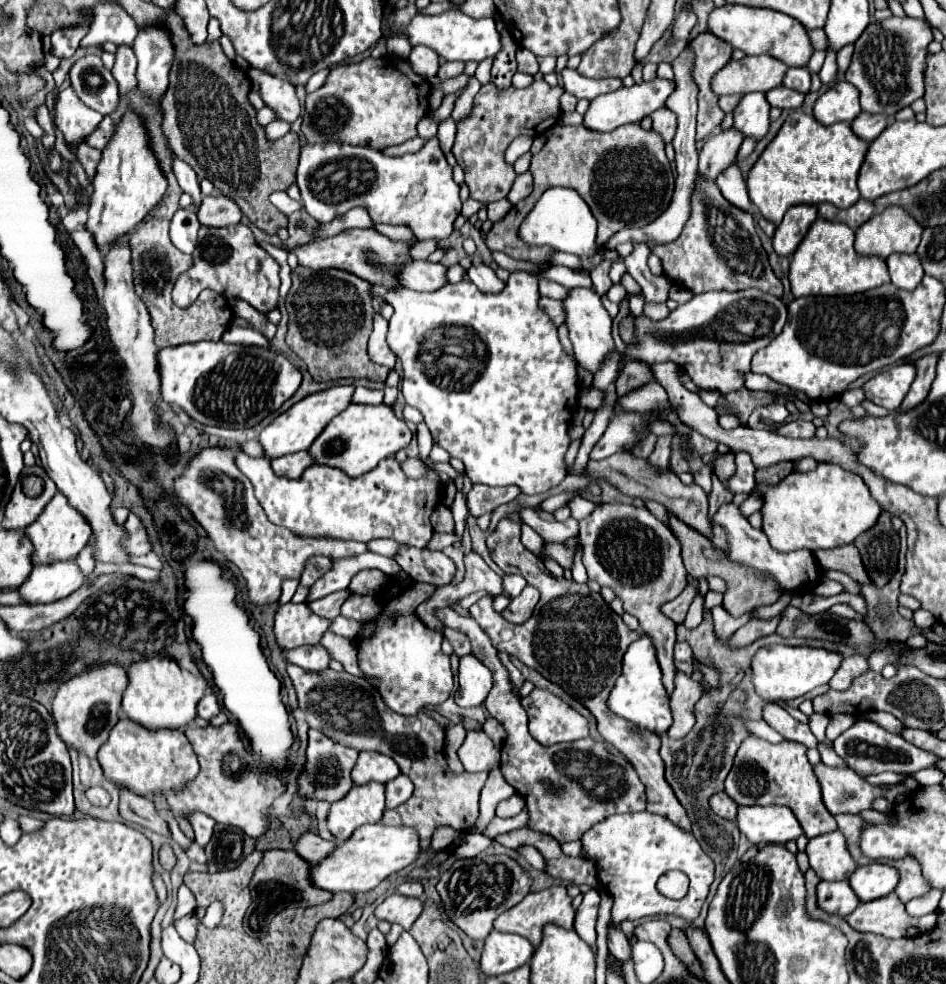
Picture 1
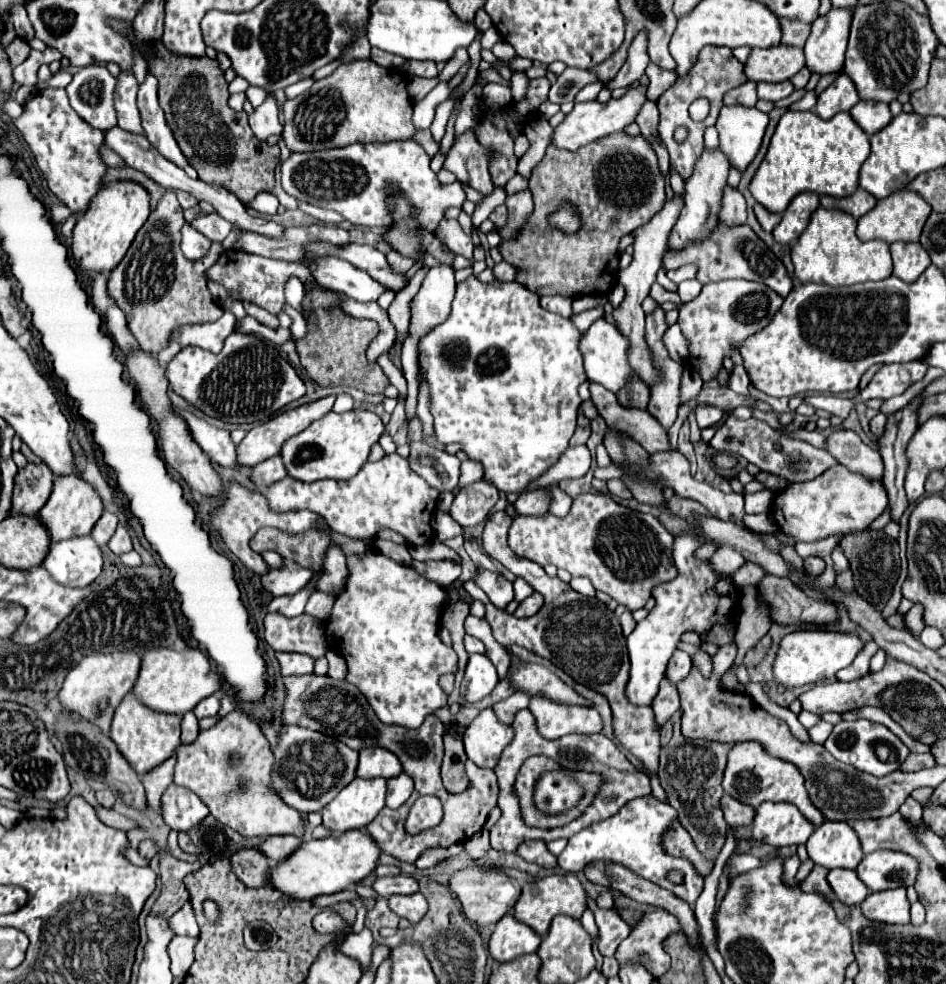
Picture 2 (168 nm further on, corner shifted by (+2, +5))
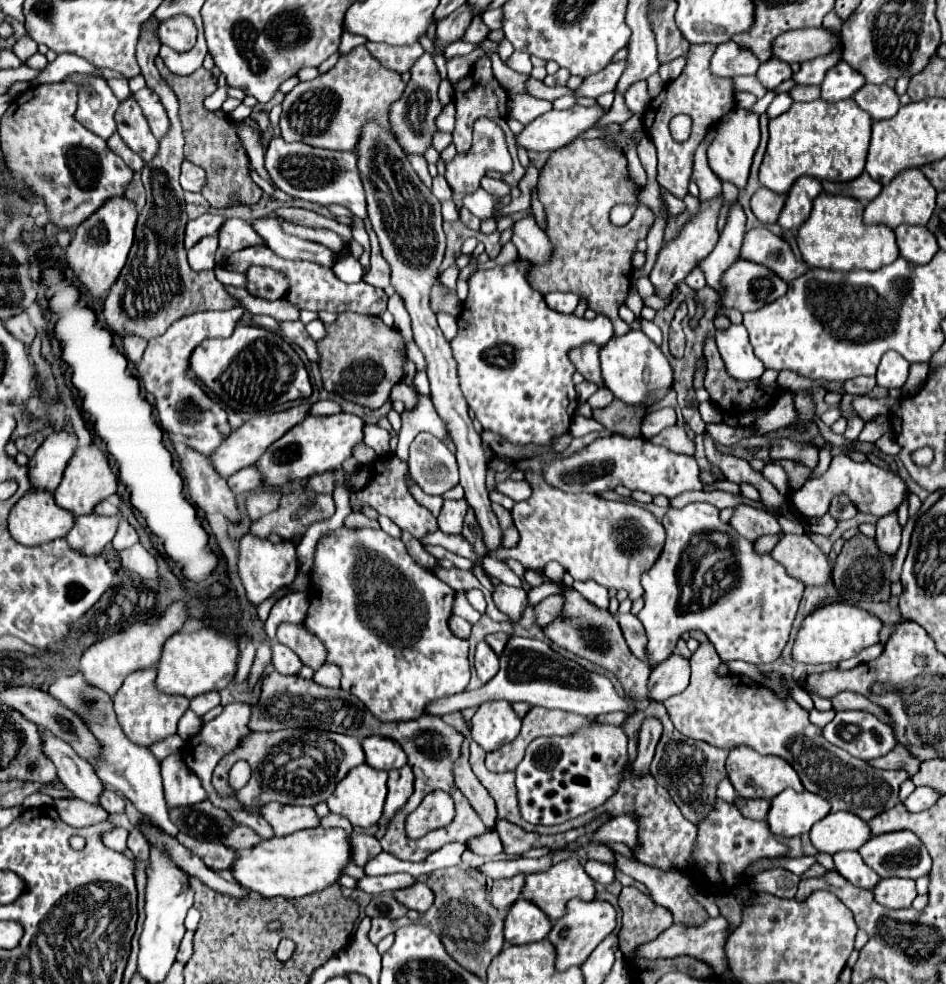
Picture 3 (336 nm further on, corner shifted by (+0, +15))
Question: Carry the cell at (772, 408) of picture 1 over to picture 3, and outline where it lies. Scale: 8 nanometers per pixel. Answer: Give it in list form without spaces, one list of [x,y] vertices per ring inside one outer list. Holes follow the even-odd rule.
[[[731,325],[727,331],[717,331],[715,339],[725,369],[733,379],[753,381],[763,374],[765,367],[755,357],[743,325]]]

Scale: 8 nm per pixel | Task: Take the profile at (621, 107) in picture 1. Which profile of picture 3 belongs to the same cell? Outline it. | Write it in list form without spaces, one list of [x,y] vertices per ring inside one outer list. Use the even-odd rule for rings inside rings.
[[[575,105],[565,111],[549,111],[531,121],[515,139],[517,145],[535,151],[555,151],[563,145],[573,143],[587,129],[597,127],[599,119],[607,111],[601,105],[581,107]]]

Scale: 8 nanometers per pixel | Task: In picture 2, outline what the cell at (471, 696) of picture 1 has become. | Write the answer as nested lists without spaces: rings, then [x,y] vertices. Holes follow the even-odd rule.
[[[469,655],[465,679],[463,679],[463,695],[467,701],[479,701],[489,695],[499,683],[497,669],[489,661],[487,655]]]

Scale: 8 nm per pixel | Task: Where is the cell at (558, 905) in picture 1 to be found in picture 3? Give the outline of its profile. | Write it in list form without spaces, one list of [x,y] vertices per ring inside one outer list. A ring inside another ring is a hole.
[[[569,857],[567,861],[561,861],[557,865],[551,865],[547,871],[543,873],[531,873],[525,879],[525,887],[521,891],[521,897],[535,901],[535,905],[539,905],[543,909],[545,915],[549,915],[551,921],[557,921],[559,917],[565,915],[565,903],[573,897],[579,897],[583,901],[589,901],[595,897],[595,885],[593,879],[585,873],[583,865],[579,863],[577,857]]]

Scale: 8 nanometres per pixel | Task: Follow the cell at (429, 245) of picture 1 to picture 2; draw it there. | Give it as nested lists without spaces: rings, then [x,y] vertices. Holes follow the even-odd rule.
[[[395,251],[387,253],[387,261],[389,261],[391,271],[397,275],[407,275],[407,271],[413,267],[413,259],[403,259],[403,257],[395,255]]]

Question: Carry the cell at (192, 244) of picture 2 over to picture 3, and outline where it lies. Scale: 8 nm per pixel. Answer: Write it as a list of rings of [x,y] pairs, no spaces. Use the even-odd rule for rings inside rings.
[[[217,235],[203,237],[201,241],[197,241],[197,245],[193,245],[193,249],[189,249],[189,265],[195,271],[213,269],[215,267],[215,263],[213,263],[215,249],[217,249]]]

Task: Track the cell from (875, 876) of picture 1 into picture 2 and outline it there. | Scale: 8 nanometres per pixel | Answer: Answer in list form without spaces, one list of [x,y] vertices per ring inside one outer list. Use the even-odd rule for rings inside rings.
[[[873,851],[863,857],[855,871],[869,891],[911,887],[917,879],[919,861],[901,851]]]

